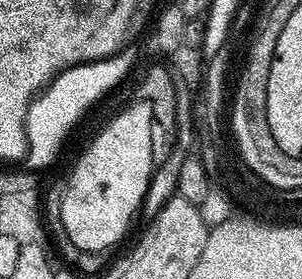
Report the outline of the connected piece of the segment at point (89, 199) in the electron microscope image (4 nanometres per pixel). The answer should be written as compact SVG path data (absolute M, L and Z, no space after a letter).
M134 103L123 109L79 157L66 178L60 203L61 223L69 239L85 252L110 250L127 233L151 181L153 164L150 153L151 108Z

